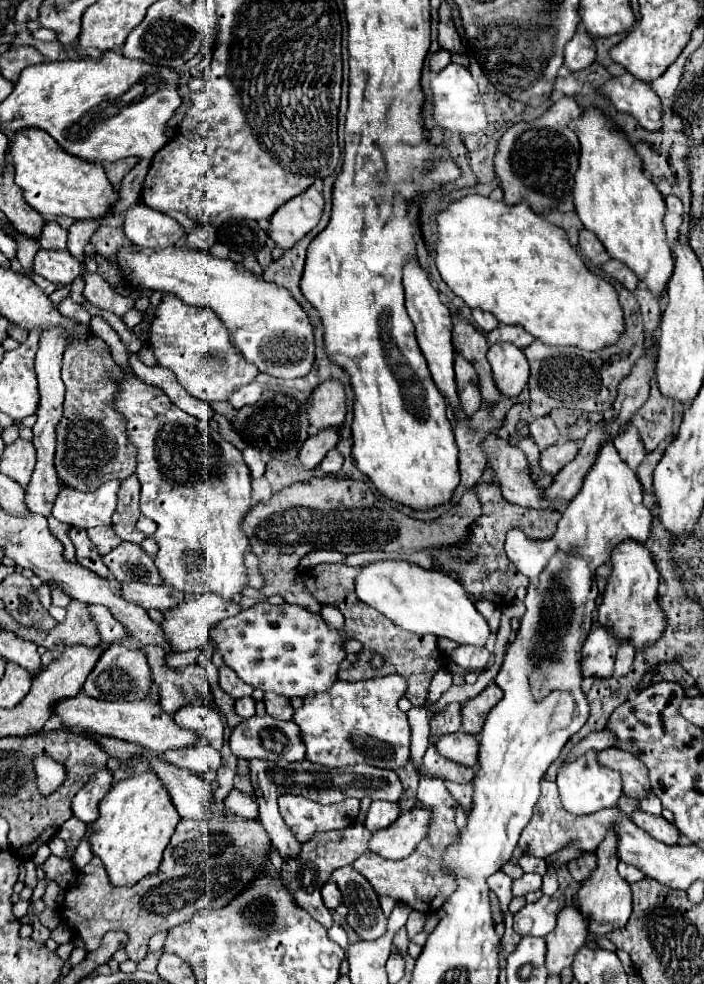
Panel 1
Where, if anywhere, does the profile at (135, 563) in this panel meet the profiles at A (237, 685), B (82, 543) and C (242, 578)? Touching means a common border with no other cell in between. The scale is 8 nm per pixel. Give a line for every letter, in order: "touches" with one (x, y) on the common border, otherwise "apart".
A: apart
B: touches (106, 566)
C: touches (157, 571)

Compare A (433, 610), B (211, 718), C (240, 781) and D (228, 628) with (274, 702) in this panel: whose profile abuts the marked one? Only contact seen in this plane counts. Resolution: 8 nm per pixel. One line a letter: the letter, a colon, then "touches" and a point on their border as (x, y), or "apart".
A: apart
B: apart
C: apart
D: touches (278, 693)

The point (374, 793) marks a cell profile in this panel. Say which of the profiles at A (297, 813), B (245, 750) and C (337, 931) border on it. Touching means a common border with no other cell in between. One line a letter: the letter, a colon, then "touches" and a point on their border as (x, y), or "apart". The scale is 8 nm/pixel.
A: touches (308, 798)
B: touches (277, 760)
C: apart

